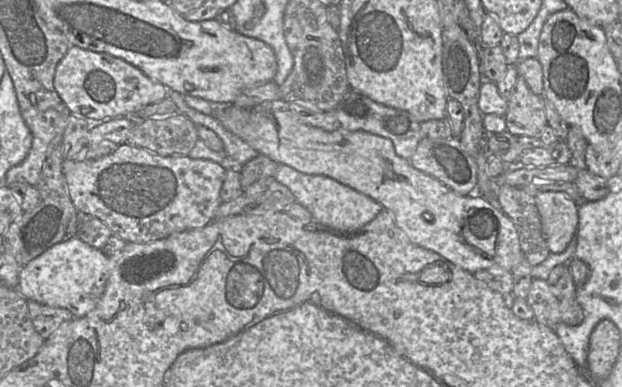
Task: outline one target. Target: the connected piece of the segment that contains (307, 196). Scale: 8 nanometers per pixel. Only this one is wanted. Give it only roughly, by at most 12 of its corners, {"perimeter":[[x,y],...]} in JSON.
{"perimeter":[[279,164],[274,177],[313,220],[361,229],[384,208],[328,176]]}

